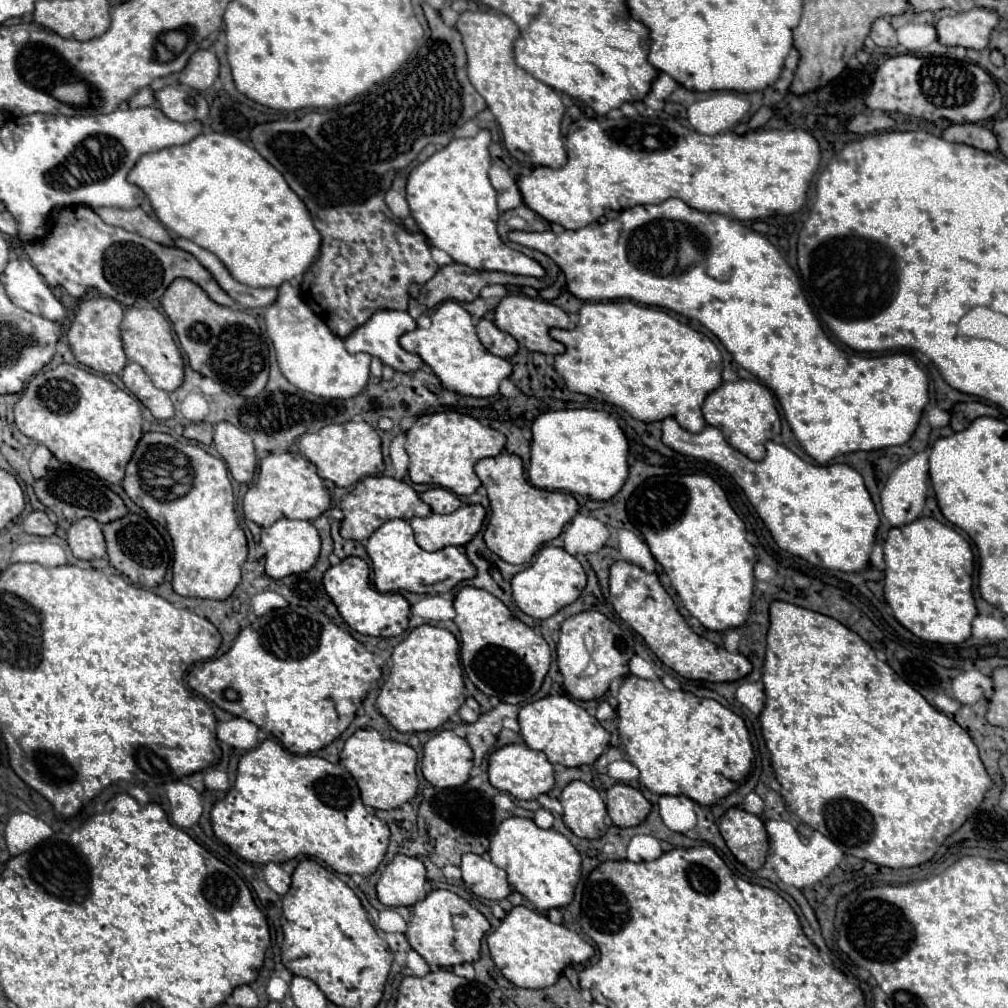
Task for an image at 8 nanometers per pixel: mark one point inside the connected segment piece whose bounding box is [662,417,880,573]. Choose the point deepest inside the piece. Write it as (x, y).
(823, 513)

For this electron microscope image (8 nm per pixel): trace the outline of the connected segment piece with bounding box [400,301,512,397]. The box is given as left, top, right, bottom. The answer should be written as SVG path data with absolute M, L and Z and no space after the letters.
M444 301L434 313L420 316L416 329L400 337L400 345L408 353L420 355L422 361L438 375L442 385L460 395L496 395L500 381L512 373L512 365L506 359L496 357L482 347L470 313L457 301Z

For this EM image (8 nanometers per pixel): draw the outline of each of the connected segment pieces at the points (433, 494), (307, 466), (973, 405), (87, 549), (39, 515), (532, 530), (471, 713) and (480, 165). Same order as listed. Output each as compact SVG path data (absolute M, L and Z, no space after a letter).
M432 487L424 493L420 493L420 499L424 503L428 503L434 513L452 513L462 505L462 501L452 491L442 489L442 487Z
M270 453L260 459L258 481L244 495L244 515L246 519L268 527L282 517L312 521L320 517L330 507L330 495L324 481L316 473L316 465L304 459L300 453Z
M980 401L956 403L952 407L952 411L950 411L950 427L952 427L952 431L966 429L976 417L982 417L982 415L1002 419L1002 413L996 407L992 407L992 405L986 405L986 403L980 403Z
M84 517L70 525L68 545L76 559L98 559L98 557L106 555L102 527L92 517Z
M32 511L24 519L22 527L24 527L26 533L30 533L30 535L42 535L42 537L54 535L54 531L56 531L56 525L48 519L48 515L44 511Z
M500 453L476 463L476 475L488 491L490 521L484 531L486 547L502 561L512 565L524 565L540 549L542 543L556 539L562 527L578 513L578 501L564 491L538 489L522 475L522 461L518 455Z
M468 697L468 699L462 703L458 715L460 715L460 719L462 719L464 723L474 723L474 721L478 719L478 715L480 715L480 705L476 703L476 699Z
M482 129L474 137L452 139L444 149L416 165L406 181L406 201L412 217L430 243L446 251L456 263L468 265L476 271L544 277L544 269L538 261L510 249L496 231L500 213L496 207L496 191L488 181L488 145L490 133Z

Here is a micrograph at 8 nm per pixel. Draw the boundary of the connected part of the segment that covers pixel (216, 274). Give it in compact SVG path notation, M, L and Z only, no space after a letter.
M176 237L174 245L180 247L180 249L184 249L184 251L188 251L188 253L192 253L212 273L212 277L216 279L216 283L234 301L238 301L242 307L246 307L246 309L266 307L266 305L270 305L276 299L278 289L274 289L274 287L248 287L248 285L238 283L236 279L232 279L232 275L226 271L226 267L222 265L222 261L214 253L198 247L196 243L192 243L188 239L182 239L182 237Z

